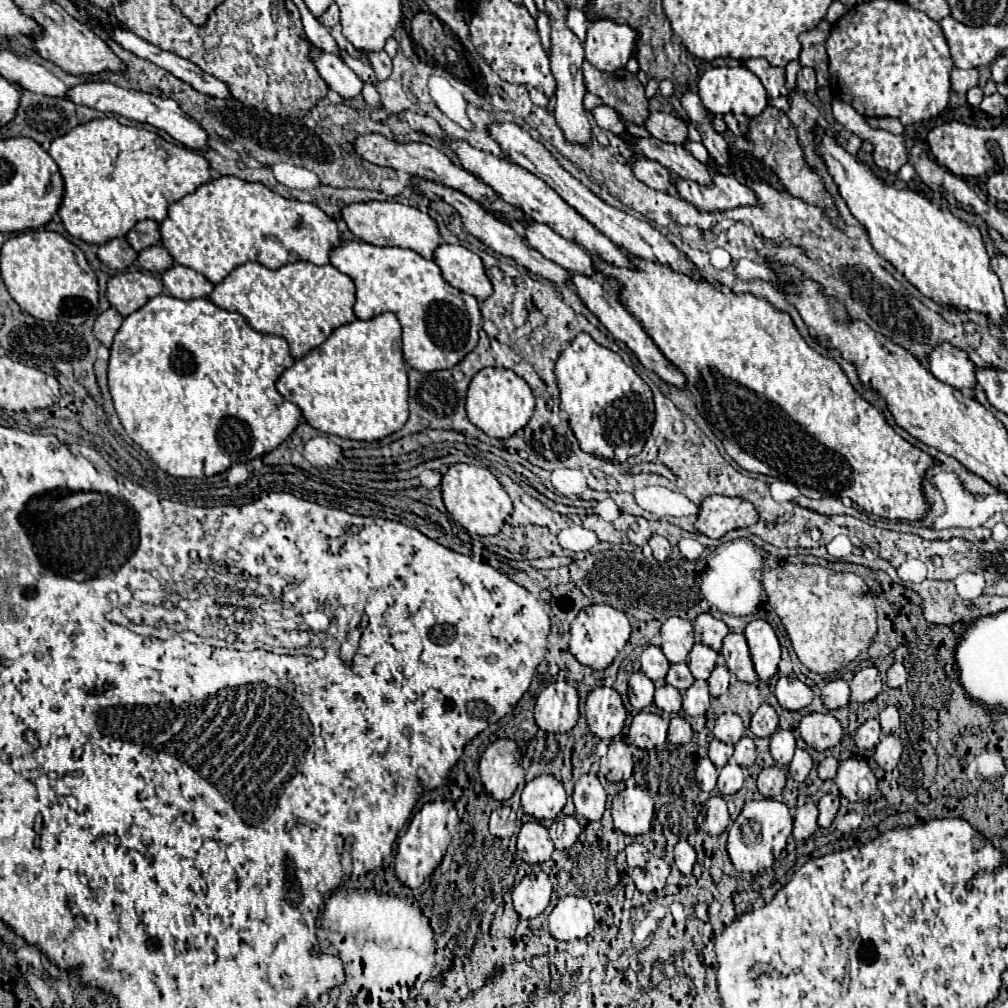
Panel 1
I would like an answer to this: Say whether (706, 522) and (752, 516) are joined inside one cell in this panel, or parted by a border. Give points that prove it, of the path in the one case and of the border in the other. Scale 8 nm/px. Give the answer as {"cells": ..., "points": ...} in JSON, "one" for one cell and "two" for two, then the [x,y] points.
{"cells":"one","points":[[714,519]]}

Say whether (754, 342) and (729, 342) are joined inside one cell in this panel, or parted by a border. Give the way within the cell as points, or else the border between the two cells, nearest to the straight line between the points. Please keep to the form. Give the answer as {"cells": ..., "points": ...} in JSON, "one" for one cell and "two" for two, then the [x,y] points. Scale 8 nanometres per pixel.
{"cells":"one","points":[[742,346]]}

